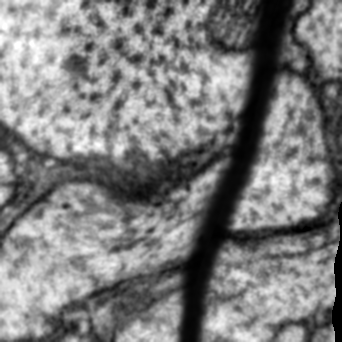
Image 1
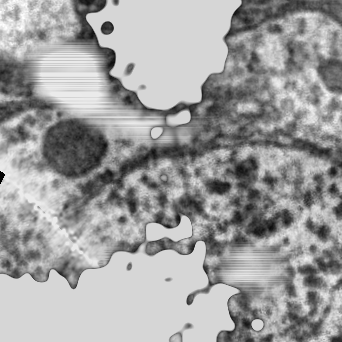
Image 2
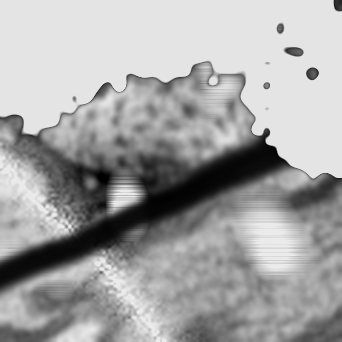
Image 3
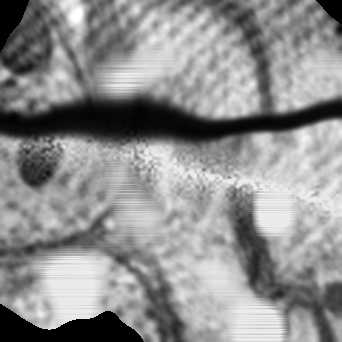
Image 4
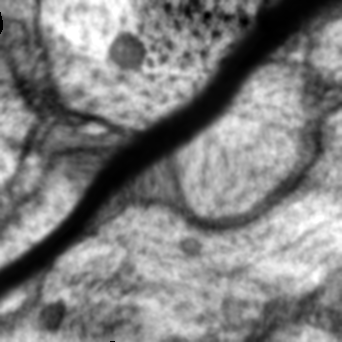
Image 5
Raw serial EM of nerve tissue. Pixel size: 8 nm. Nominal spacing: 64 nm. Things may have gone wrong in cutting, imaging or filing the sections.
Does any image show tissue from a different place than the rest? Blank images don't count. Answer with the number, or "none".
2

